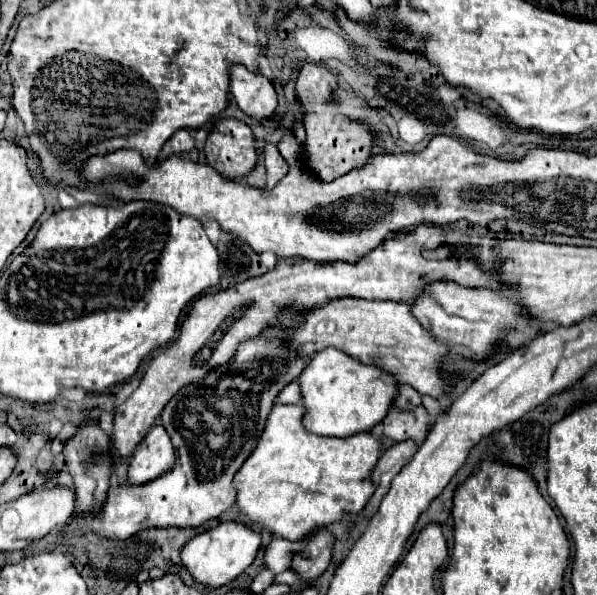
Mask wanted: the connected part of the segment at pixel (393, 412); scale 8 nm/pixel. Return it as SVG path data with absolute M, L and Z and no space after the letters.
M391 405L387 417L383 419L383 435L391 441L407 441L413 439L415 443L423 443L429 429L429 413L423 405L411 411L399 411Z

